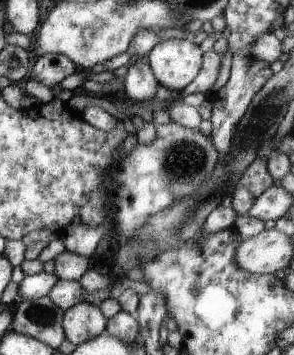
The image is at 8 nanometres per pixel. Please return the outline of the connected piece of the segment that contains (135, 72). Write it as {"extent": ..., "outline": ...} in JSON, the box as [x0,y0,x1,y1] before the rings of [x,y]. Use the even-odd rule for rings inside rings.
{"extent":[122,58,158,103],"outline":[[[143,58],[131,59],[131,64],[122,78],[123,92],[131,102],[152,103],[158,82],[150,66]]]}

